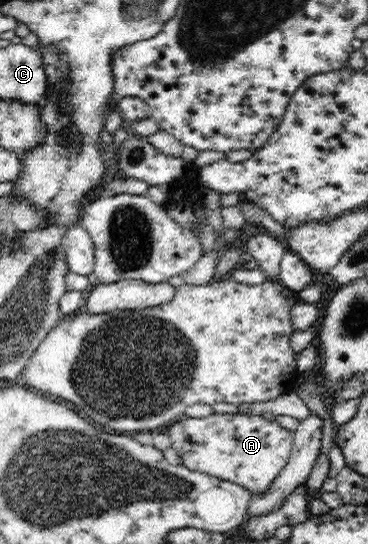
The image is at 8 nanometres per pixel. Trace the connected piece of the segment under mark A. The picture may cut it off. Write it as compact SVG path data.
M213 413L205 418L184 417L169 425L165 432L172 441L172 448L177 451L183 465L191 471L209 474L218 479L233 482L250 491L252 496L263 496L273 486L277 475L287 466L293 452L295 434L285 430L277 421L270 421L263 416L248 414Z

